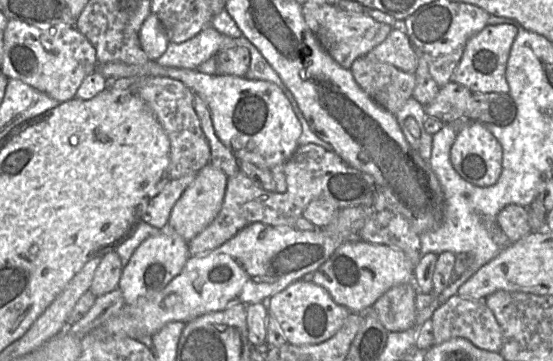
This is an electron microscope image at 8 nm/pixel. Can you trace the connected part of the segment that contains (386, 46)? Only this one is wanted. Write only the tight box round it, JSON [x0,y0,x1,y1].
[366,29,418,74]

